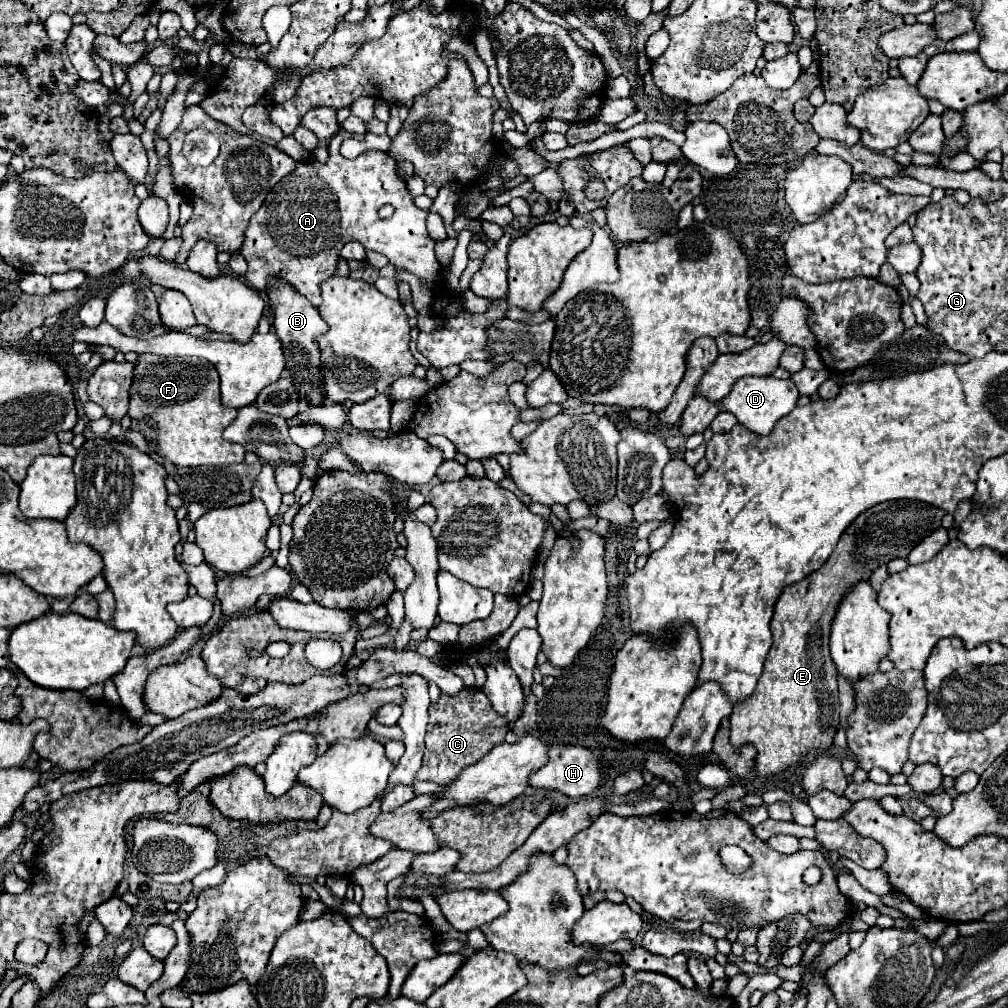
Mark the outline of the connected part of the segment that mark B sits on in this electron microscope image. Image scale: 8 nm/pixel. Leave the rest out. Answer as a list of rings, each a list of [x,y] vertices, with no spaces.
[[[278,276],[268,278],[268,300],[270,300],[270,312],[274,316],[274,328],[276,334],[282,342],[284,348],[284,356],[286,356],[286,370],[290,376],[294,376],[294,384],[296,388],[300,388],[300,404],[302,408],[308,406],[322,406],[324,398],[320,392],[320,350],[316,344],[316,336],[324,334],[328,330],[326,322],[322,320],[322,316],[318,314],[318,310],[304,298],[300,296],[300,292],[296,292],[296,288],[292,288],[292,284],[284,282]]]

